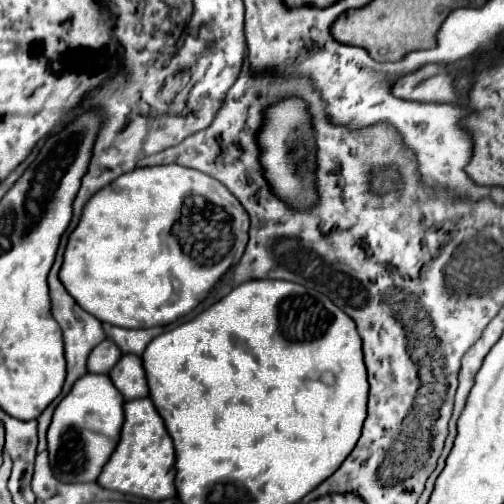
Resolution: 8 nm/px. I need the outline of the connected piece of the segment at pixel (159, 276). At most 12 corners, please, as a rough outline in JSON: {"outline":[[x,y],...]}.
{"outline":[[212,176],[96,192],[60,282],[100,322],[166,326],[248,244]]}

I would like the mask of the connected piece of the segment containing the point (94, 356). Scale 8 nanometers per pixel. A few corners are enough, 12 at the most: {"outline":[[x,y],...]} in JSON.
{"outline":[[112,340],[90,352],[88,372],[108,374],[122,356]]}

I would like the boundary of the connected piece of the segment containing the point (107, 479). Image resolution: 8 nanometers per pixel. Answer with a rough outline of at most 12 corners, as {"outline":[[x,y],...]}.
{"outline":[[150,398],[124,404],[98,484],[176,496],[174,448]]}

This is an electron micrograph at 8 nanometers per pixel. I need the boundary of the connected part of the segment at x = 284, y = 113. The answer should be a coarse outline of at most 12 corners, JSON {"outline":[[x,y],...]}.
{"outline":[[308,102],[262,112],[260,164],[290,208],[316,196],[316,130]]}

